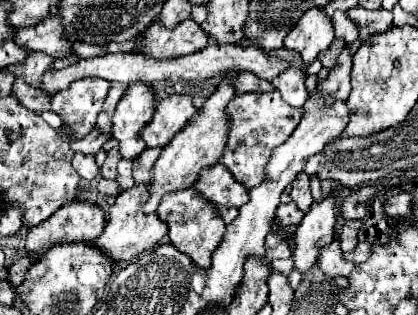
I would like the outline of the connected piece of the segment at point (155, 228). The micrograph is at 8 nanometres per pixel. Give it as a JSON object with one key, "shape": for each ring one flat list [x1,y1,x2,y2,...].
{"shape":[[136,183,130,189,124,189,114,205,108,211,108,221,106,227,100,235,100,239,96,239,96,245,102,251,108,251,108,255,114,261,130,261,134,257,138,257,142,251,146,251,148,247,160,243,160,239,166,235,168,227,164,227,164,221,156,219,156,213,152,215,144,215,144,203,148,201,148,183]]}

